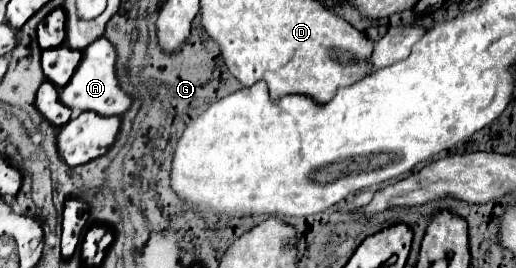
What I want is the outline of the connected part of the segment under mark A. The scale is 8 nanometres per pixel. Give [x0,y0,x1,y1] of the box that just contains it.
[59,37,131,117]

